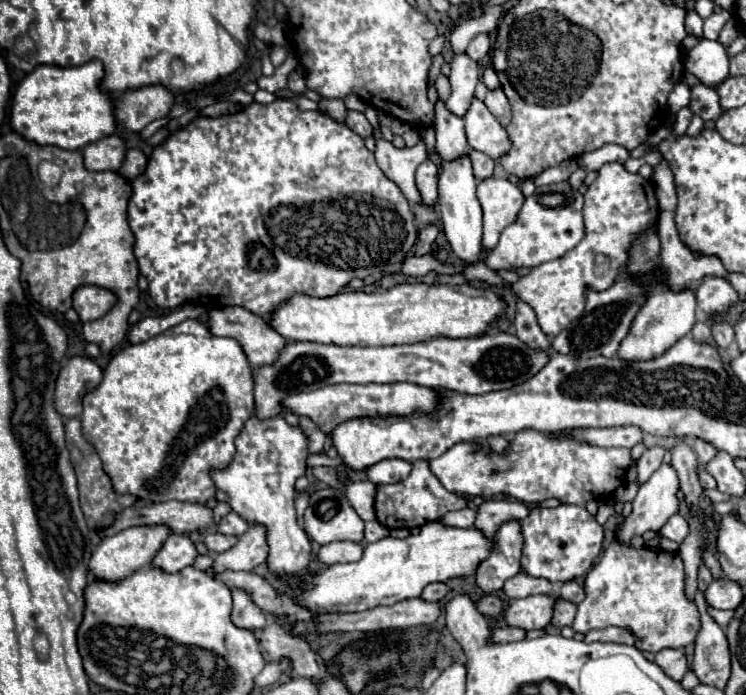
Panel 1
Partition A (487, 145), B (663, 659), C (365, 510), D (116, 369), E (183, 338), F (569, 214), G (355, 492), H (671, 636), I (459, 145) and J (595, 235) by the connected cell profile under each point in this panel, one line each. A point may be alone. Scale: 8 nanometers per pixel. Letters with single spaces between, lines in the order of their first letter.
A
B
C G
D E
F
H
I
J

